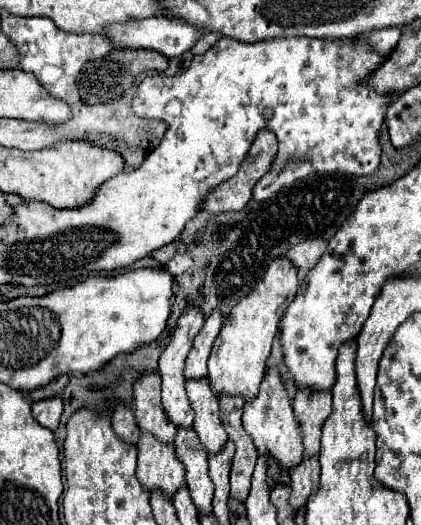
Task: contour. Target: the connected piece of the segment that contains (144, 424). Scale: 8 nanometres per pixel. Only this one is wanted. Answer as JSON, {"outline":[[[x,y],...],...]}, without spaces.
{"outline":[[[147,372],[135,382],[135,420],[143,434],[155,436],[161,444],[173,444],[177,428],[167,420],[161,408],[159,374]]]}

